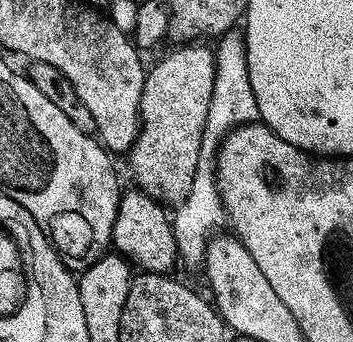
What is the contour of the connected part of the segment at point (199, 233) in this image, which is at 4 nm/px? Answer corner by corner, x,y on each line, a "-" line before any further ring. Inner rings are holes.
237,31
224,33
215,45
215,87
211,95
211,107
207,107
207,123
203,127
202,161
197,168
195,183
187,199
176,206
171,217
177,252
182,262
200,266
209,238
226,228
227,218
221,202
221,192
217,189
217,170
213,160
228,133
233,132
238,125
252,125
258,118
259,103
255,103
255,95
251,91
251,75
247,71
244,36

